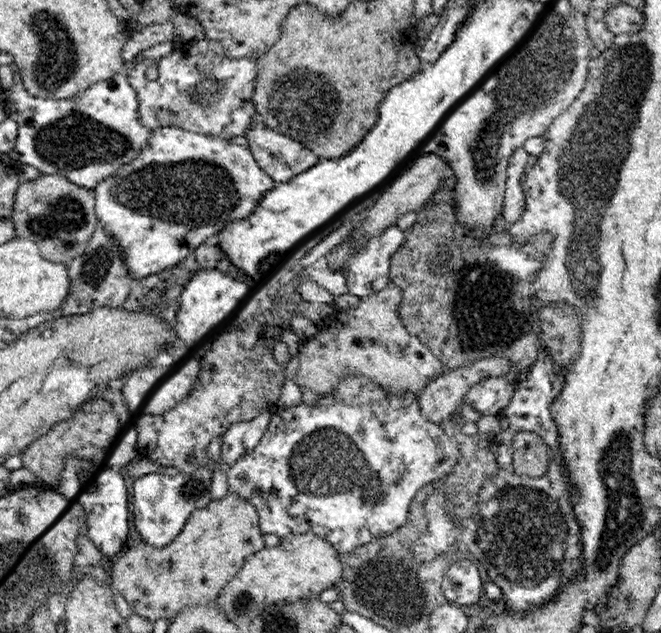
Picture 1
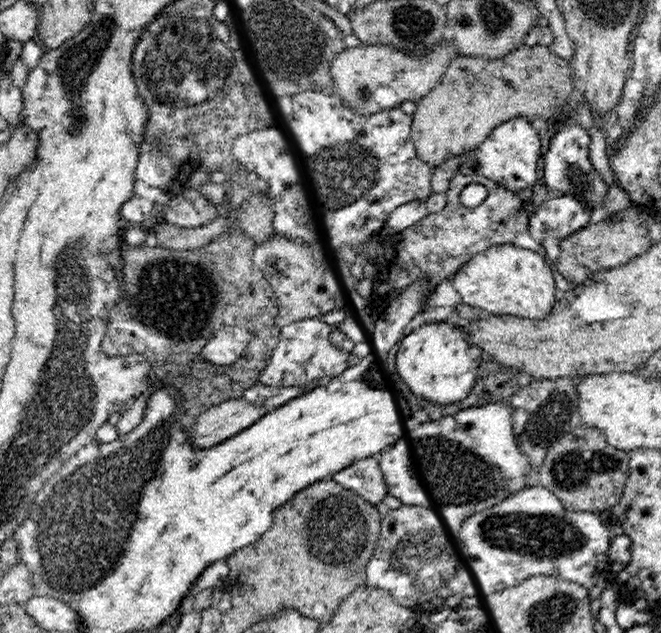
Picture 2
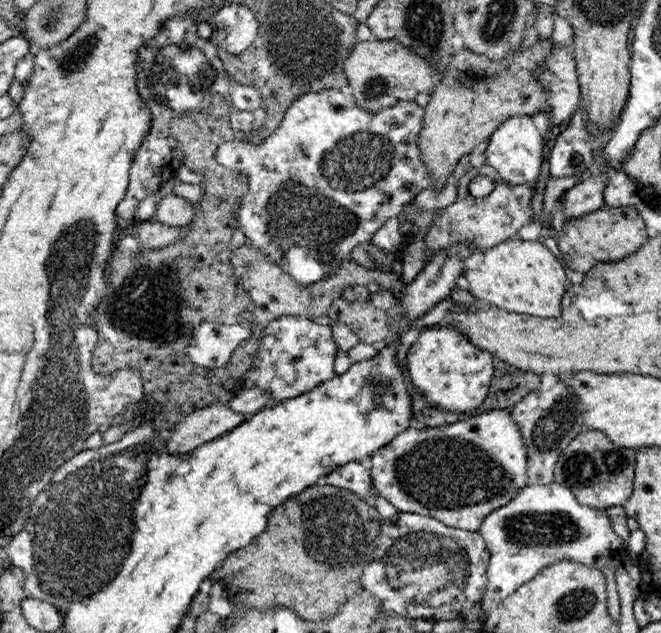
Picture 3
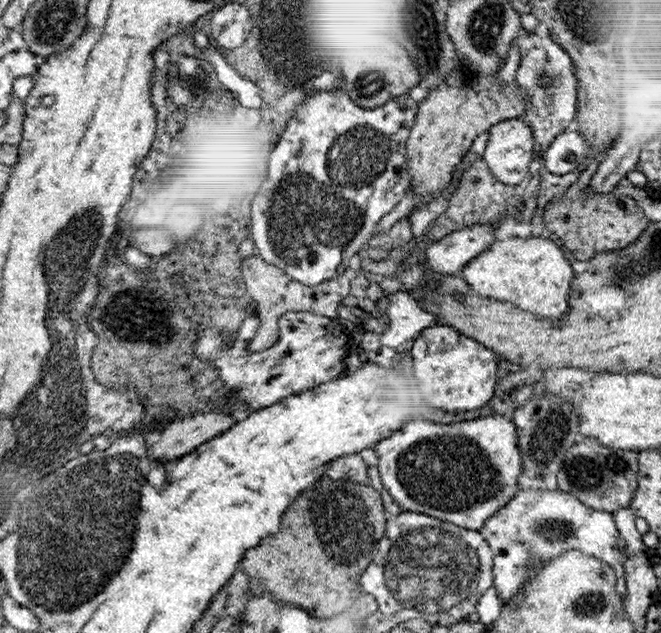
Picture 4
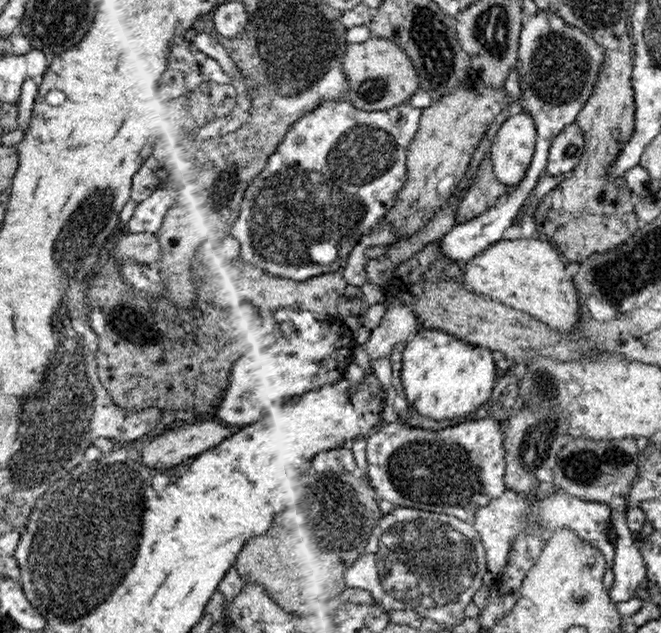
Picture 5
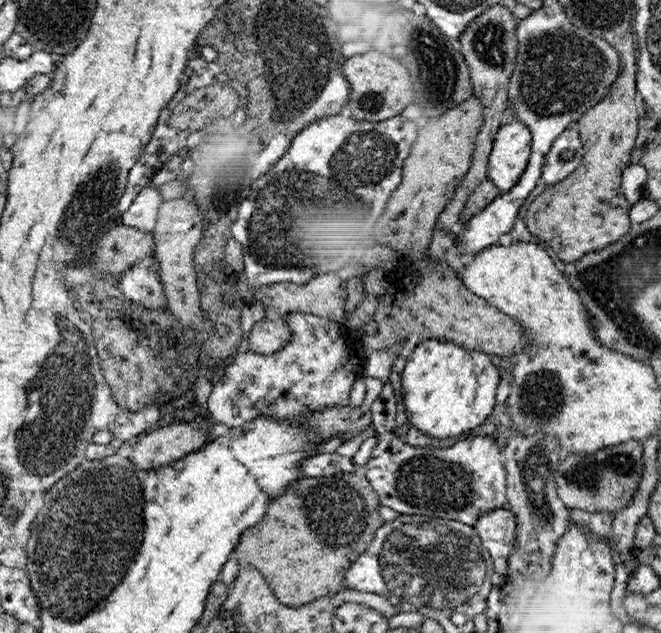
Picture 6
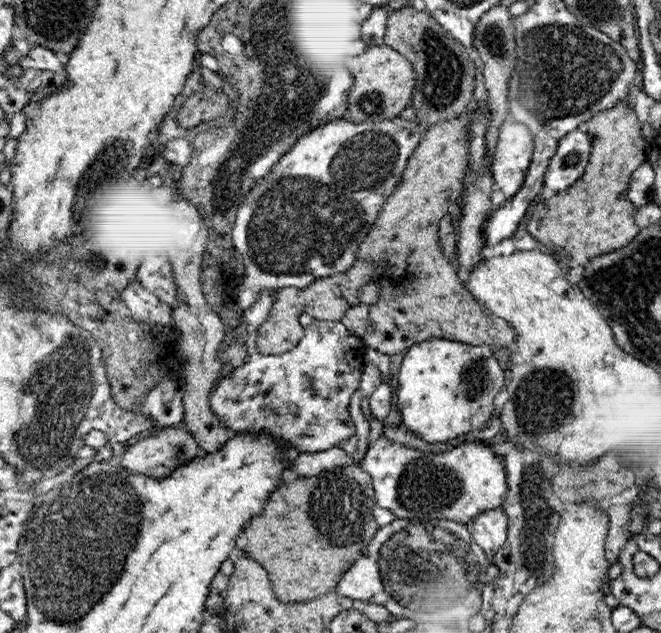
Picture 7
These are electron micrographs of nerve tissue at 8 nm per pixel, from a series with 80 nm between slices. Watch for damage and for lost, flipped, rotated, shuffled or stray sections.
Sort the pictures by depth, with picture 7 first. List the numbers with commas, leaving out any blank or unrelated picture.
7, 6, 5, 4, 3, 2, 1

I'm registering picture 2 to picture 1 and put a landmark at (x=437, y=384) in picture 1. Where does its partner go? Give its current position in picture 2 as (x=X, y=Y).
(x=252, y=228)

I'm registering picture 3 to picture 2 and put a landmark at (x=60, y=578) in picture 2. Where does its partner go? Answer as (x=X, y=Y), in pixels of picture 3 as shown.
(x=61, y=581)

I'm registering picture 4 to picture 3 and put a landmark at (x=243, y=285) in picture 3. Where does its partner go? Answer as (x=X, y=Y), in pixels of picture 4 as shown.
(x=251, y=285)

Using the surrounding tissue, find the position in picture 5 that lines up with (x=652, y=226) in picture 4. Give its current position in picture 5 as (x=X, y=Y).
(x=646, y=229)

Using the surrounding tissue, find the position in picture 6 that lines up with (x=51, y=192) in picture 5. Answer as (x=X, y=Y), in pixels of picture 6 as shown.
(x=48, y=186)

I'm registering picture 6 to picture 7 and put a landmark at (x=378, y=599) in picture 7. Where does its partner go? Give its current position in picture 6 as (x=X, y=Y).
(x=380, y=594)

